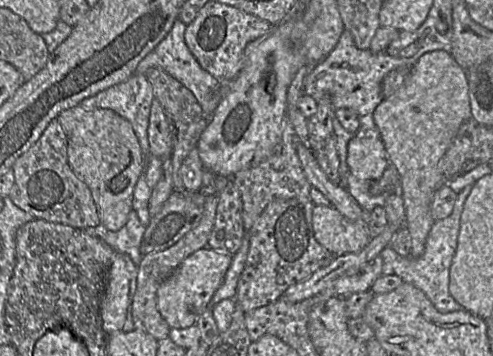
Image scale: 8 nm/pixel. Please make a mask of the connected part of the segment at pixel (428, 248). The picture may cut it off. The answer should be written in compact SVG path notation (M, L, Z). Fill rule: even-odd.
M467 185L461 192L457 193L453 210L447 217L433 222L425 240L423 253L419 257L401 256L390 247L385 248L379 254L383 260L383 275L397 275L404 282L412 284L421 290L441 313L464 310L450 295L448 286L450 266L457 247L460 217L472 185Z

